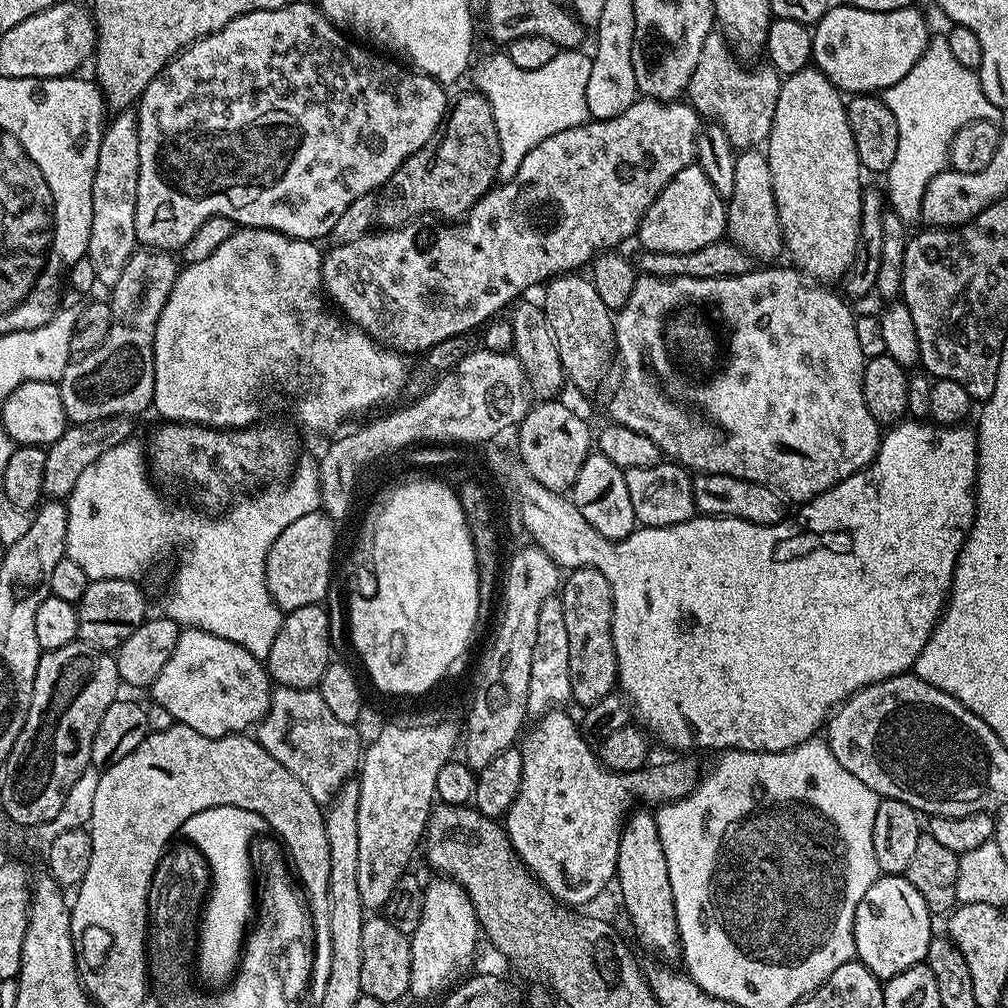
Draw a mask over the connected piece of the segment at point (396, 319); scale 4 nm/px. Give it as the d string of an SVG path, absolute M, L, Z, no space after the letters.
M637 98L629 108L622 110L622 114L618 114L618 118L592 120L574 126L570 130L562 130L558 134L546 138L546 142L538 142L538 146L534 146L534 150L530 150L530 154L526 154L526 158L522 158L522 166L518 166L514 178L489 188L487 194L478 198L478 202L474 202L468 215L459 222L437 222L432 218L417 218L408 224L401 224L399 228L376 230L380 232L373 231L356 241L329 247L323 253L320 265L325 293L330 297L331 303L351 323L357 325L367 336L372 337L383 347L393 349L401 354L409 354L408 352L427 353L428 349L433 348L436 344L441 344L443 340L463 337L465 335L463 332L468 332L471 328L476 327L479 329L487 324L497 314L503 313L500 311L504 307L507 309L513 302L521 299L527 293L524 292L527 288L532 288L535 284L540 283L543 285L554 276L575 273L577 270L583 269L580 267L584 263L587 265L597 254L615 249L612 248L615 244L620 244L623 240L630 239L631 236L633 239L640 231L640 223L646 210L656 201L658 194L662 194L665 186L681 170L693 167L696 159L696 139L701 127L701 114L687 102L665 102Z

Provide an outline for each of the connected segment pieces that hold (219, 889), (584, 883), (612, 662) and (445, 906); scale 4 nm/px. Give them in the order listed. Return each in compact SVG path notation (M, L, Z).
M227 804L226 806L207 808L190 818L186 818L182 829L183 839L195 844L196 848L208 860L210 891L207 900L204 902L198 925L195 967L198 969L198 976L201 981L209 980L212 984L220 984L216 986L224 986L231 981L240 963L242 949L246 943L246 929L254 916L254 860L253 857L252 860L248 857L248 843L252 839L254 839L253 841L257 839L256 831L259 828L262 828L262 821L258 814Z
M549 710L537 720L540 721L527 729L519 745L522 782L514 802L502 817L502 827L518 859L551 896L565 906L584 906L580 904L590 903L608 883L613 883L620 829L624 826L626 813L635 805L632 803L641 800L644 803L641 805L659 806L681 800L696 788L702 772L696 769L692 760L668 760L665 764L652 762L633 772L613 772L601 764L593 745L591 748L584 741L581 725L576 725L564 710Z
M573 568L562 584L562 610L566 614L566 635L570 637L570 686L572 700L587 710L617 687L616 655L612 637L614 594L610 582L596 568Z
M447 878L432 879L436 880L424 884L422 918L418 918L418 930L414 930L410 937L408 991L420 1000L428 1000L436 995L439 997L453 983L452 975L471 962L476 952L476 939L482 936L474 906L459 882Z

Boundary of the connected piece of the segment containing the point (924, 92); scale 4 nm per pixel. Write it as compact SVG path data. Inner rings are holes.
M944 34L933 35L929 39L926 50L922 54L922 58L918 58L914 70L910 70L910 74L906 74L906 78L902 78L902 82L894 82L894 86L883 89L882 99L886 102L886 106L890 106L890 114L894 114L894 122L898 122L898 154L894 154L894 162L888 167L886 179L894 191L900 192L902 199L912 200L912 202L920 199L922 184L920 151L924 148L924 132L928 136L934 135L936 120L956 120L955 122L990 120L996 122L999 121L999 116L1002 116L1002 109L994 106L994 102L990 102L990 98L986 98L979 75L973 69L962 66L962 62L954 59L954 53L950 51L950 42L947 35Z

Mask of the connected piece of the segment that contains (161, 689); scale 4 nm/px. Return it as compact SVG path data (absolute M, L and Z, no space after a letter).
M188 626L181 631L178 646L174 646L174 654L170 654L170 662L166 662L166 666L162 666L162 674L154 678L150 686L150 700L172 714L175 723L190 726L190 730L206 738L222 740L226 736L247 733L264 719L270 706L273 687L267 667L258 658L254 658L250 650L201 628Z

